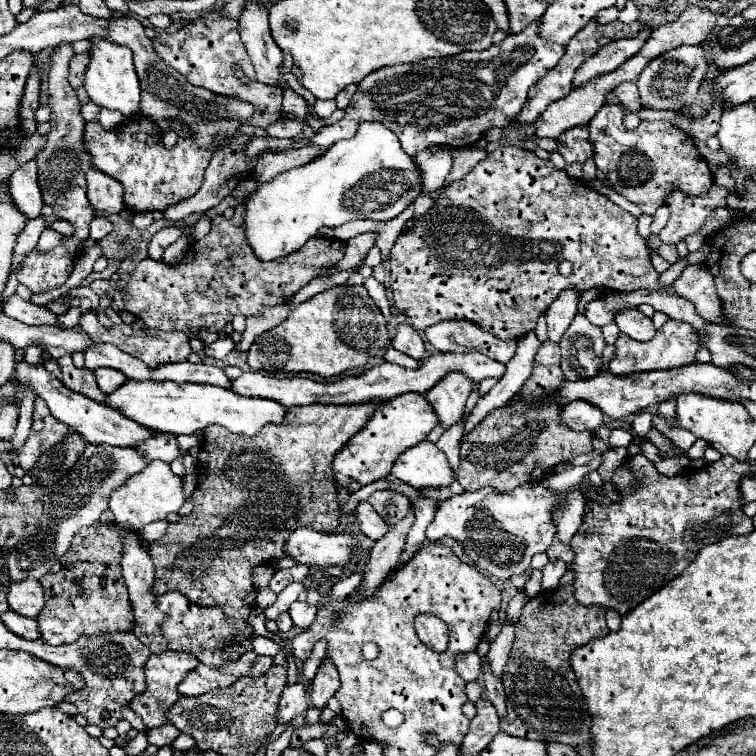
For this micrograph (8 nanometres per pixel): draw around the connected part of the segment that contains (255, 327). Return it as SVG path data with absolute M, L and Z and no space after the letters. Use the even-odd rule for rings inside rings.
M288 296L288 300L284 300L284 304L276 306L276 308L264 308L260 314L256 316L248 316L246 318L246 330L242 332L242 338L236 346L238 352L248 352L252 342L266 330L272 330L274 326L282 324L288 314L290 314L290 308L288 308L288 302L292 300L292 296Z

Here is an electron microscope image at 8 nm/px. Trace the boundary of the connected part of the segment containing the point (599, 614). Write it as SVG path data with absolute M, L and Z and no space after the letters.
M572 586L540 592L524 606L520 622L516 624L516 640L502 672L508 708L506 718L500 722L502 732L516 738L560 742L568 746L590 742L592 714L588 714L584 694L572 672L570 656L574 648L594 638L604 638L610 632L604 614L606 610L600 606L578 604Z

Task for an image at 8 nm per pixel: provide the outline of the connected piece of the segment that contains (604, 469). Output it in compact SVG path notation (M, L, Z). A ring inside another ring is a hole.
M616 448L616 450L608 450L602 456L602 464L600 464L600 476L604 478L604 482L612 480L612 472L628 458L626 448Z

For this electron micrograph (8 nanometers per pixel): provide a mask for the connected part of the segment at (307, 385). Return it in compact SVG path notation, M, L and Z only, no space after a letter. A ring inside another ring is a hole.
M468 352L468 354L434 354L428 358L428 362L424 362L420 368L416 370L408 370L402 368L398 364L390 364L384 362L380 366L374 366L358 376L346 376L334 382L314 382L308 378L274 378L274 376L266 376L260 372L244 372L240 378L230 382L232 392L240 394L240 396L260 396L260 398L270 398L276 400L288 408L292 406L308 406L308 404L362 404L362 402L370 402L370 400L392 400L394 396L406 394L406 392L418 392L424 394L428 392L428 388L436 386L448 372L464 372L464 376L472 378L472 380L484 380L484 378L502 378L504 374L504 364L480 354L480 352Z

